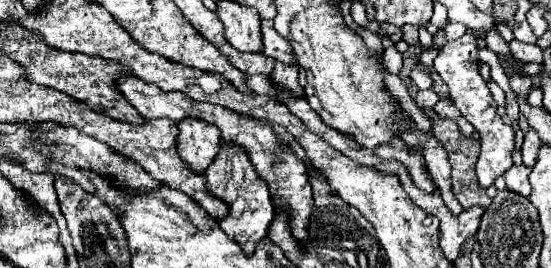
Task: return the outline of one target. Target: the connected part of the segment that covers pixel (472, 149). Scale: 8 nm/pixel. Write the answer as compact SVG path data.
M423 109L421 111L431 119L433 123L433 135L441 141L441 145L447 149L449 157L451 157L451 179L453 179L453 195L457 197L457 201L463 207L471 207L471 205L479 205L479 207L489 207L491 197L487 197L485 189L479 187L477 175L475 175L475 163L477 163L477 153L479 153L479 141L473 137L465 137L459 131L459 125L449 119L449 117L441 117L435 113L435 109Z

